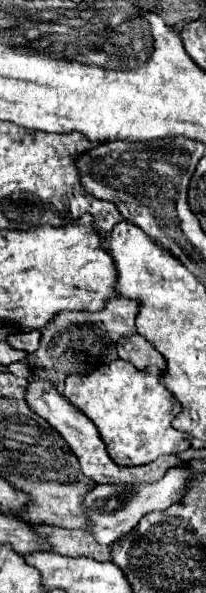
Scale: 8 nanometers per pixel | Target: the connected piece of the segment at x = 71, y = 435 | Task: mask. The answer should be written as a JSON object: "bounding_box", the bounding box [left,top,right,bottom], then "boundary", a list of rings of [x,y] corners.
{"bounding_box":[25,368,183,484],"boundary":[[[37,368],[35,370],[35,380],[29,382],[29,388],[27,388],[27,394],[25,394],[25,400],[27,404],[31,406],[31,410],[35,414],[39,414],[41,418],[45,418],[63,438],[65,442],[69,444],[71,452],[77,456],[79,464],[81,464],[81,472],[85,476],[89,476],[93,482],[97,484],[153,484],[157,480],[161,480],[161,476],[165,476],[165,472],[177,464],[183,464],[181,458],[175,458],[175,456],[159,456],[155,462],[147,464],[147,466],[135,466],[135,468],[125,468],[125,466],[119,466],[115,464],[107,450],[105,450],[105,444],[95,428],[95,424],[83,416],[75,406],[71,406],[49,382],[49,374],[43,372],[43,368]]]}

